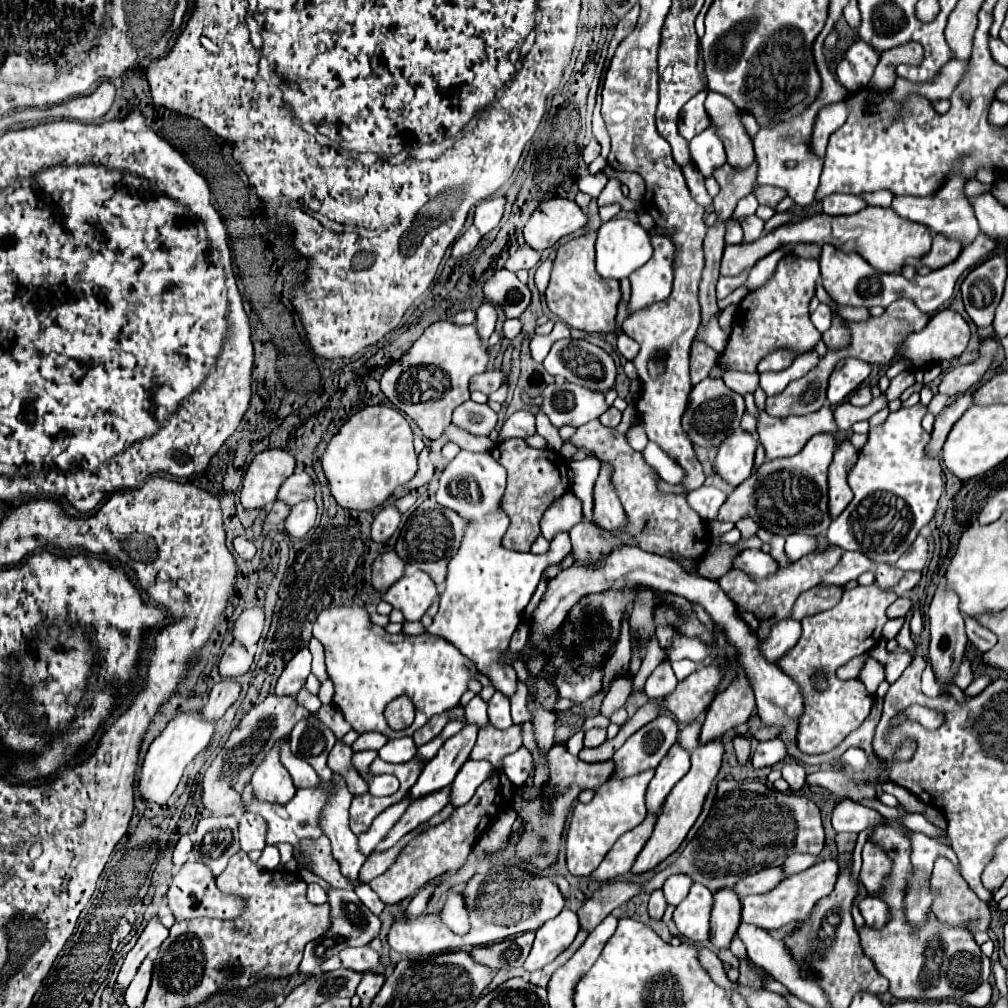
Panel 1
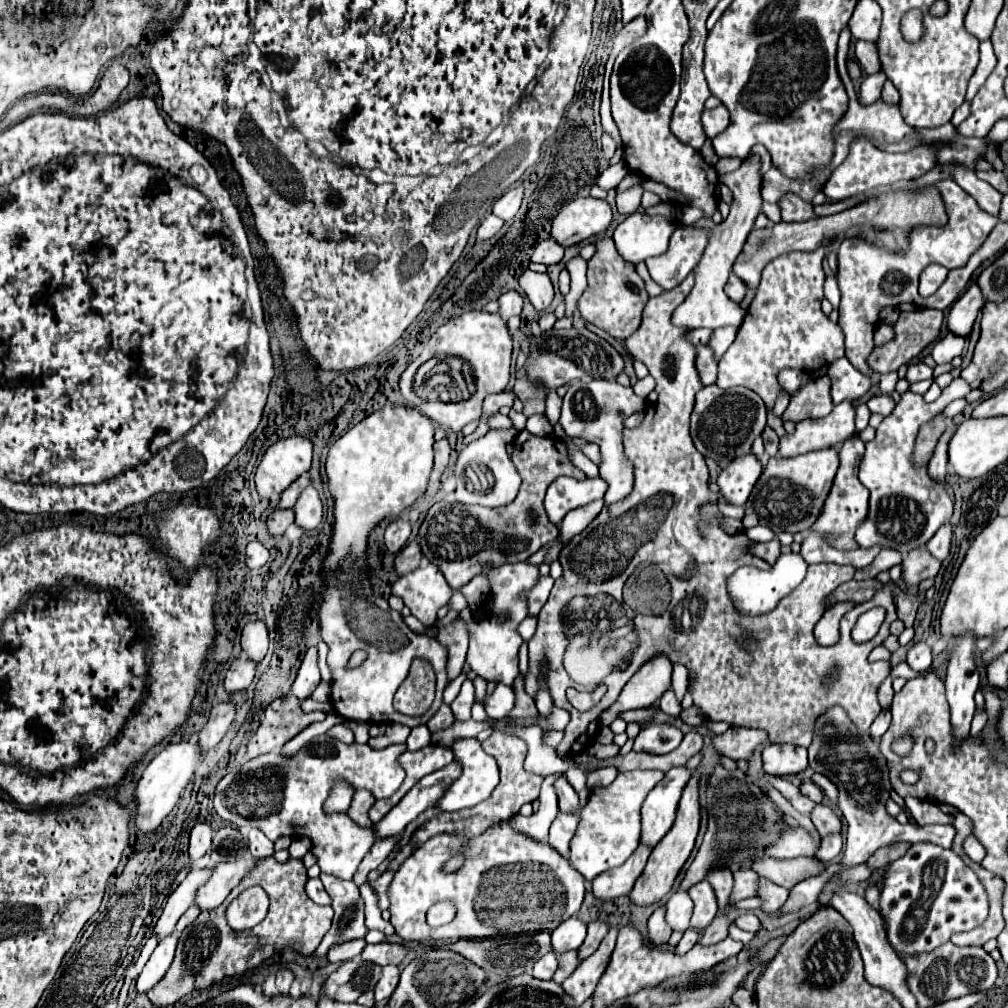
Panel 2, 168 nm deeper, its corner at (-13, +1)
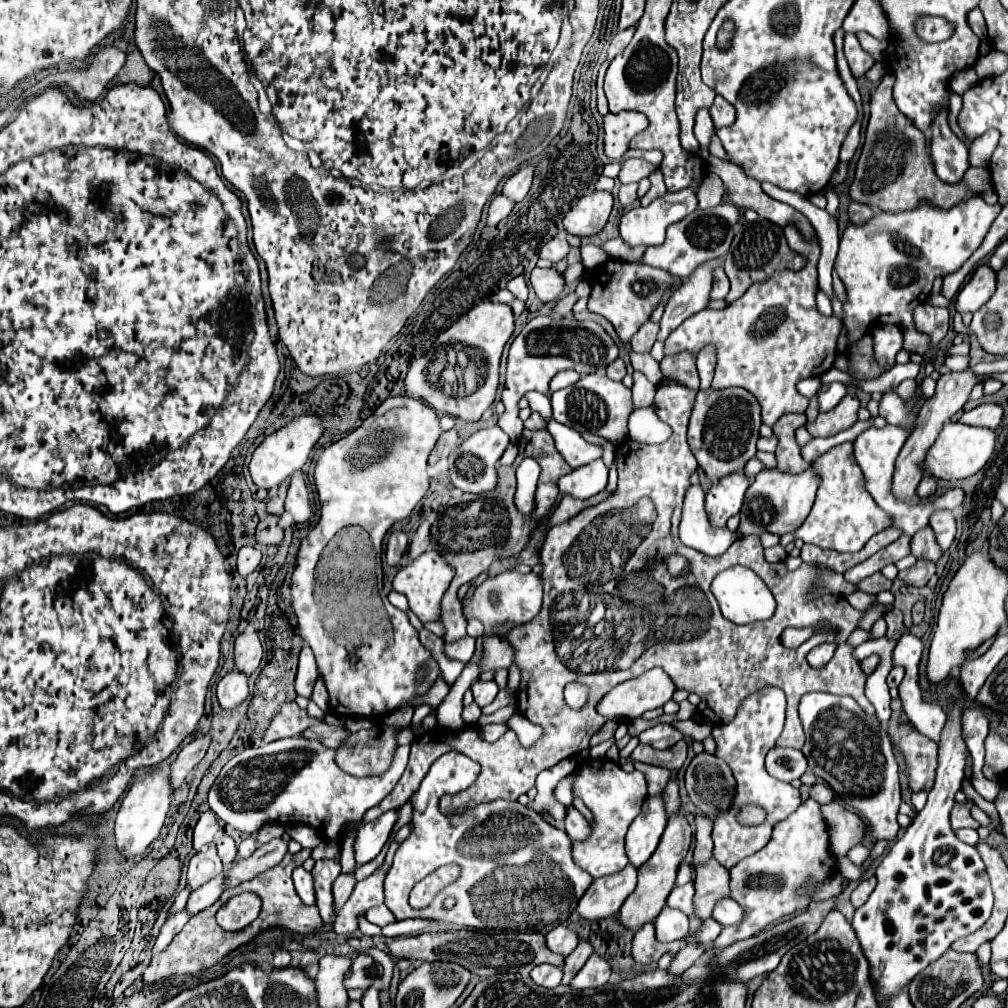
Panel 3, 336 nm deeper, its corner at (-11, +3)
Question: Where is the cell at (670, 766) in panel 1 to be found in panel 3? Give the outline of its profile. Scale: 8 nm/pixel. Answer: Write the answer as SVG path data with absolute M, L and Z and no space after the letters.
M663 793L647 797L641 807L641 815L631 823L625 839L627 857L635 867L641 867L655 851L667 825L667 811Z

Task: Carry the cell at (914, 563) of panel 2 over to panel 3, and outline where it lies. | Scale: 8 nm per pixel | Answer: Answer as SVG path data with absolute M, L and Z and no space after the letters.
M931 527L921 529L913 539L911 539L911 555L915 555L917 559L927 559L937 563L941 559L941 549L935 541L935 533Z

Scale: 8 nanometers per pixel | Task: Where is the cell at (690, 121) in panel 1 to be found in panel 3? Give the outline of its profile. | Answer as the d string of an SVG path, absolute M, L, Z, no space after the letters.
M715 97L713 101L713 107L709 109L711 117L713 117L713 123L715 123L715 129L721 129L725 125L731 125L735 121L735 109L731 103L727 103L723 97Z

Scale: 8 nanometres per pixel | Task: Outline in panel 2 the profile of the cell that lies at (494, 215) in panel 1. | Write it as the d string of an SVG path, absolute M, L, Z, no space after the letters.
M523 185L513 187L513 189L509 189L509 191L493 205L493 213L495 213L497 217L501 217L503 221L509 223L509 221L515 217L515 213L519 211L521 199L523 199Z

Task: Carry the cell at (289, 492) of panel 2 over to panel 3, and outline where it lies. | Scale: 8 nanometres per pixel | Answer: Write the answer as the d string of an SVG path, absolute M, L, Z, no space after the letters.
M281 483L279 489L277 489L277 495L267 503L267 513L273 513L273 515L281 515L283 513L283 501L285 501L285 495L287 495L287 487L289 483Z

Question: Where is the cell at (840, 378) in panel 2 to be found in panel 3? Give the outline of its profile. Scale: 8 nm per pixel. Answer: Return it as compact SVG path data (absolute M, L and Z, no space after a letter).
M833 381L829 385L823 385L819 391L819 411L829 411L833 409L843 397L847 395L847 385Z

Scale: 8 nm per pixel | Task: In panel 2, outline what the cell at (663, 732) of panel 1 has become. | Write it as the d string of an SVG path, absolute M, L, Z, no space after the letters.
M651 723L639 731L633 743L633 751L645 751L655 755L665 755L679 747L683 733L667 723Z

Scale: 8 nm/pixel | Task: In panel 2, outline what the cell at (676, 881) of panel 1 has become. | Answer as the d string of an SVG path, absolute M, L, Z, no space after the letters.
M675 891L667 903L665 903L665 921L667 925L673 929L673 931L687 931L691 925L689 925L689 919L691 919L691 899L687 897L685 891Z

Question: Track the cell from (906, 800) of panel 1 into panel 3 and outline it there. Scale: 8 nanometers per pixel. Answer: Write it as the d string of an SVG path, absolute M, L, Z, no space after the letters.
M971 801L967 805L955 805L953 811L951 811L951 827L957 831L961 827L971 827L971 829L977 829L979 823L971 817Z

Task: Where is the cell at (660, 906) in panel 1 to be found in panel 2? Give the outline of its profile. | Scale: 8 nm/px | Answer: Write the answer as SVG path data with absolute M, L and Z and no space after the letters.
M661 906L653 911L647 921L647 937L654 946L666 944L672 934L672 929L665 921L665 913L665 907Z

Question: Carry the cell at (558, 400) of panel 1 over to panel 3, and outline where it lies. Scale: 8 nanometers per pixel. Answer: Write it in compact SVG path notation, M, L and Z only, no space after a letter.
M591 373L579 379L575 385L555 391L551 397L551 405L553 405L553 419L573 427L579 433L583 433L583 429L589 429L591 433L611 443L619 443L623 437L627 437L627 419L633 411L631 389L627 389L623 383L611 381L605 375L601 377L597 373Z

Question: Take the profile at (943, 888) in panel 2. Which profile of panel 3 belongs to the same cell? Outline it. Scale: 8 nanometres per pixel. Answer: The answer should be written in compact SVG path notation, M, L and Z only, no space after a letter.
M953 701L947 709L947 723L939 741L939 767L933 789L929 791L929 799L923 811L917 813L913 823L907 827L903 837L895 841L889 853L877 865L877 887L871 893L869 901L859 907L853 915L853 929L861 943L861 949L871 965L873 977L879 983L879 991L883 995L893 995L911 979L924 970L931 961L941 957L953 941L977 931L991 915L993 909L993 893L989 885L989 877L985 873L985 865L975 847L961 843L951 825L949 813L955 805L955 793L961 791L961 783L965 779L965 765L969 757L969 749L963 741L963 709L957 701Z

